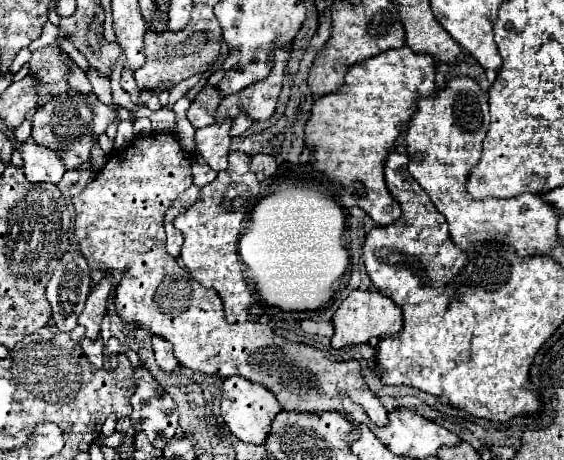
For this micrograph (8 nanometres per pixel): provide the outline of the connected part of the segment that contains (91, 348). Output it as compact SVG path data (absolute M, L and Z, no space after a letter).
M84 336L84 338L80 340L80 346L82 346L86 358L88 358L94 366L104 366L104 354L102 354L104 342L102 342L100 336L98 336L96 340L90 340L90 338Z

